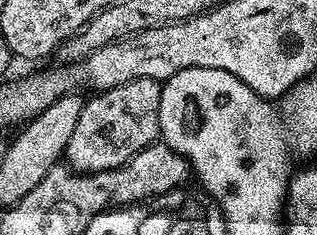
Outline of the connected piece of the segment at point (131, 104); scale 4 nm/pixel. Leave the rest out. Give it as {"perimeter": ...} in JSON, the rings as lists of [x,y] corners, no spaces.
{"perimeter":[[[140,78],[137,82],[128,82],[122,86],[111,88],[108,92],[98,93],[86,101],[83,112],[79,112],[79,124],[75,124],[75,132],[71,140],[67,140],[67,148],[63,158],[79,174],[94,174],[117,170],[131,156],[135,156],[143,148],[158,141],[159,128],[159,100],[161,99],[162,83],[156,78]]]}

